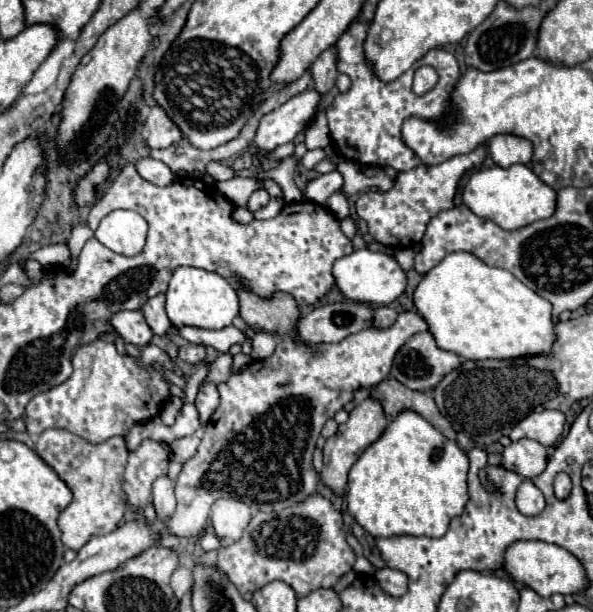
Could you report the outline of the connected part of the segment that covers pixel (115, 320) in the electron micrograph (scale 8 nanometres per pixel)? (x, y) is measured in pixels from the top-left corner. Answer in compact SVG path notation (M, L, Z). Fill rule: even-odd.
M123 310L111 316L111 324L119 332L119 336L135 346L145 346L153 338L153 330L145 322L141 310Z

